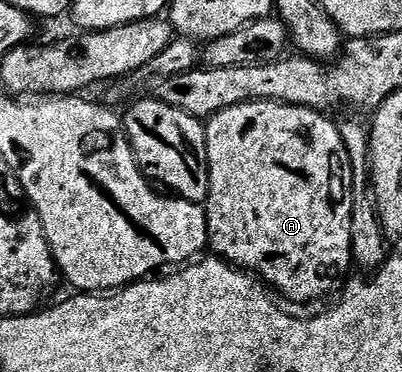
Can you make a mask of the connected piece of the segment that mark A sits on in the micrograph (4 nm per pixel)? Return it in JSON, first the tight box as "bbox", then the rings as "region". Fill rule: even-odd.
{"bbox":[203,102,353,302],"region":[[[244,102],[238,106],[227,108],[223,112],[219,112],[214,118],[208,119],[204,123],[205,128],[205,143],[207,144],[207,164],[209,165],[209,197],[203,203],[205,219],[207,220],[207,228],[209,229],[209,244],[208,249],[212,251],[216,257],[223,262],[230,262],[246,272],[252,272],[256,277],[260,278],[266,286],[272,288],[282,299],[290,298],[293,302],[317,302],[320,298],[325,298],[333,289],[342,285],[343,279],[350,273],[353,266],[353,253],[351,252],[351,204],[353,203],[353,173],[351,172],[351,160],[347,156],[347,148],[341,139],[341,132],[338,123],[332,122],[331,119],[320,110],[312,110],[306,106],[288,106],[282,102]]]}

